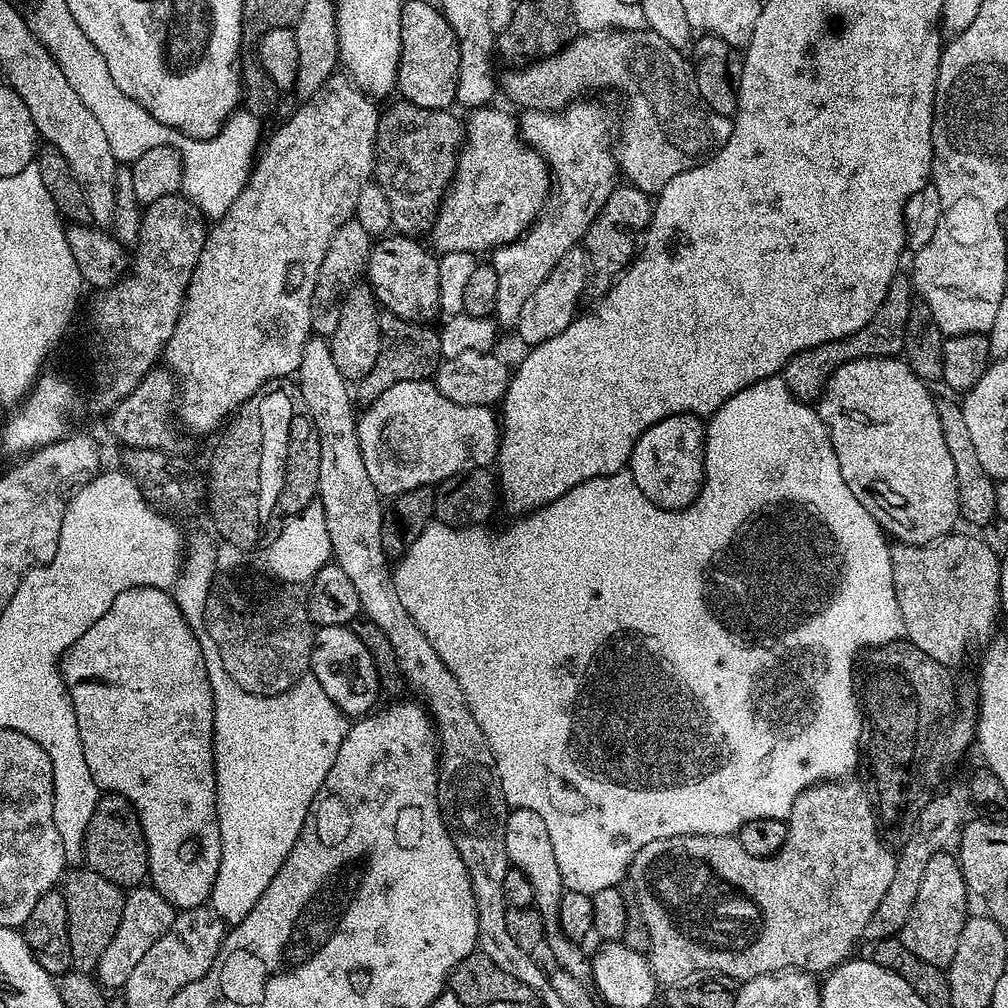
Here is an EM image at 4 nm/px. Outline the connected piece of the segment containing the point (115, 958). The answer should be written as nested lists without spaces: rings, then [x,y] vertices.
[[[141,886],[131,889],[124,898],[122,922],[118,922],[118,930],[110,940],[110,946],[102,950],[102,958],[96,963],[95,979],[105,989],[123,989],[126,978],[130,978],[134,966],[138,966],[146,950],[150,950],[150,946],[154,946],[154,942],[158,942],[158,938],[162,938],[162,934],[170,930],[177,915],[177,909],[173,908],[172,903],[166,898],[162,898],[162,894],[158,894],[155,888]]]

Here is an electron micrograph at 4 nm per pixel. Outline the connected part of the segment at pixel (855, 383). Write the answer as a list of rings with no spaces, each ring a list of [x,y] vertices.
[[[875,356],[874,358],[862,358],[854,362],[846,362],[828,379],[828,384],[818,397],[818,411],[820,420],[828,427],[828,437],[834,446],[834,454],[838,458],[838,467],[842,469],[842,479],[846,486],[850,486],[850,494],[870,510],[870,514],[879,522],[881,528],[889,537],[895,538],[901,544],[929,544],[938,538],[949,535],[956,524],[956,520],[961,519],[960,503],[958,502],[958,482],[954,474],[954,461],[950,459],[950,449],[946,447],[946,438],[942,438],[942,422],[938,418],[936,409],[937,401],[932,400],[928,393],[929,385],[923,380],[919,380],[910,370],[910,366],[905,364],[903,359],[895,356]]]

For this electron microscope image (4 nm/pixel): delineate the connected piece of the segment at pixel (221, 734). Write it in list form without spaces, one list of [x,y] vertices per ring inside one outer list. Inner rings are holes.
[[[208,656],[206,674],[214,698],[212,761],[216,767],[216,813],[222,838],[218,878],[210,907],[225,925],[242,922],[262,890],[286,862],[298,842],[308,811],[315,800],[342,738],[350,727],[344,715],[311,674],[276,696],[255,696],[220,672],[216,656]]]

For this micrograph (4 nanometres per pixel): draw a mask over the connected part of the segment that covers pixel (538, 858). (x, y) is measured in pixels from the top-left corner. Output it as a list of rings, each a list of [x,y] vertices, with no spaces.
[[[512,808],[508,813],[506,830],[506,854],[511,867],[520,868],[530,878],[534,886],[534,907],[539,910],[544,919],[546,948],[552,951],[559,967],[565,972],[574,974],[574,978],[584,980],[590,972],[590,960],[580,949],[581,945],[575,940],[568,939],[560,930],[560,899],[564,897],[565,886],[562,874],[558,872],[558,861],[554,859],[554,846],[550,846],[550,838],[546,835],[546,822],[534,810]]]

